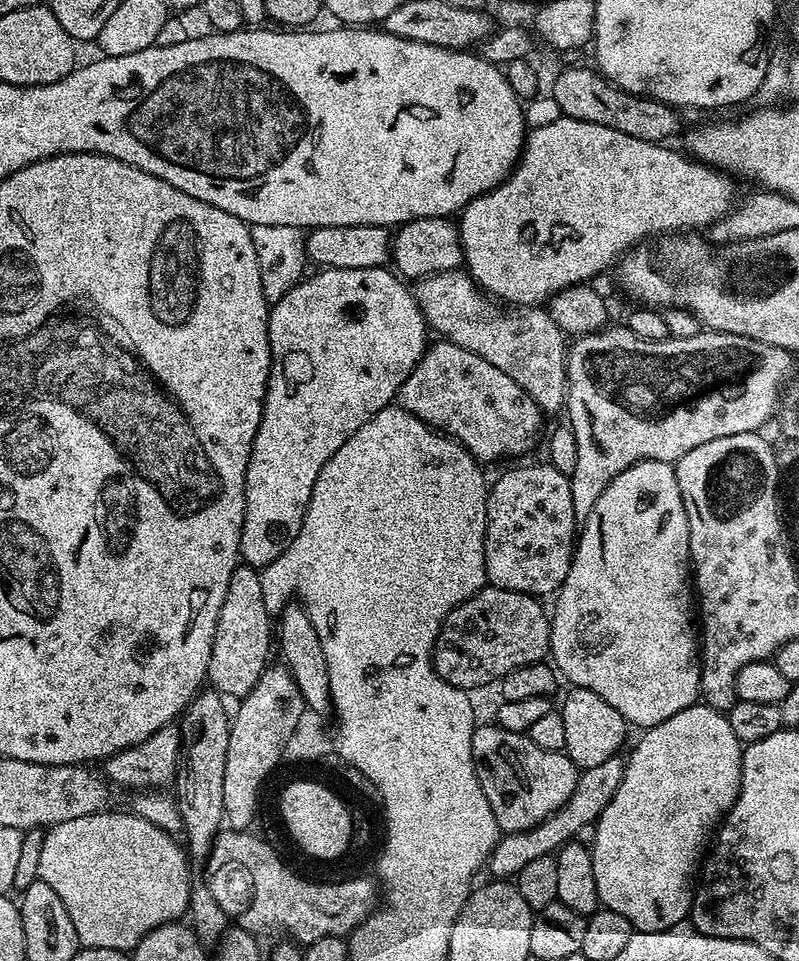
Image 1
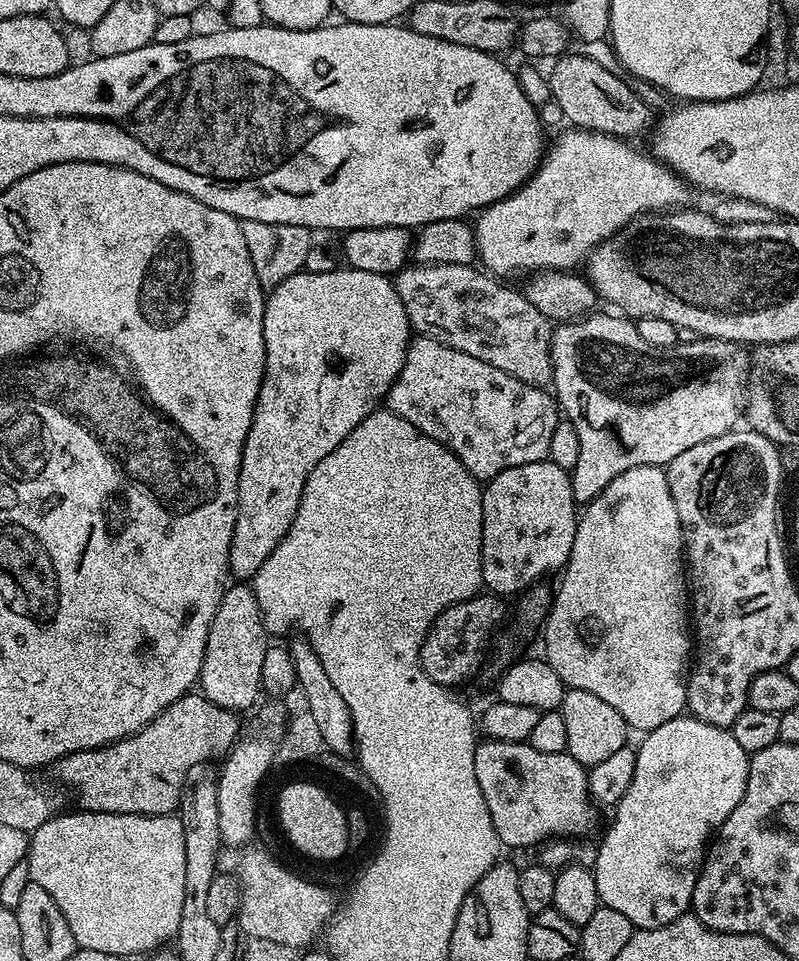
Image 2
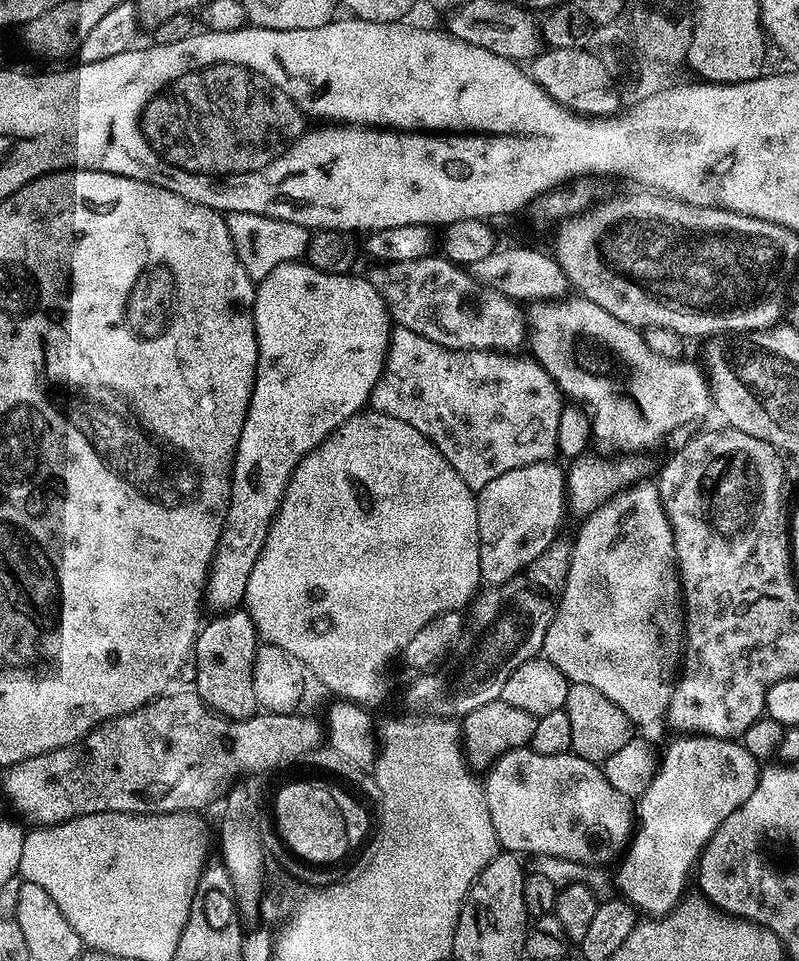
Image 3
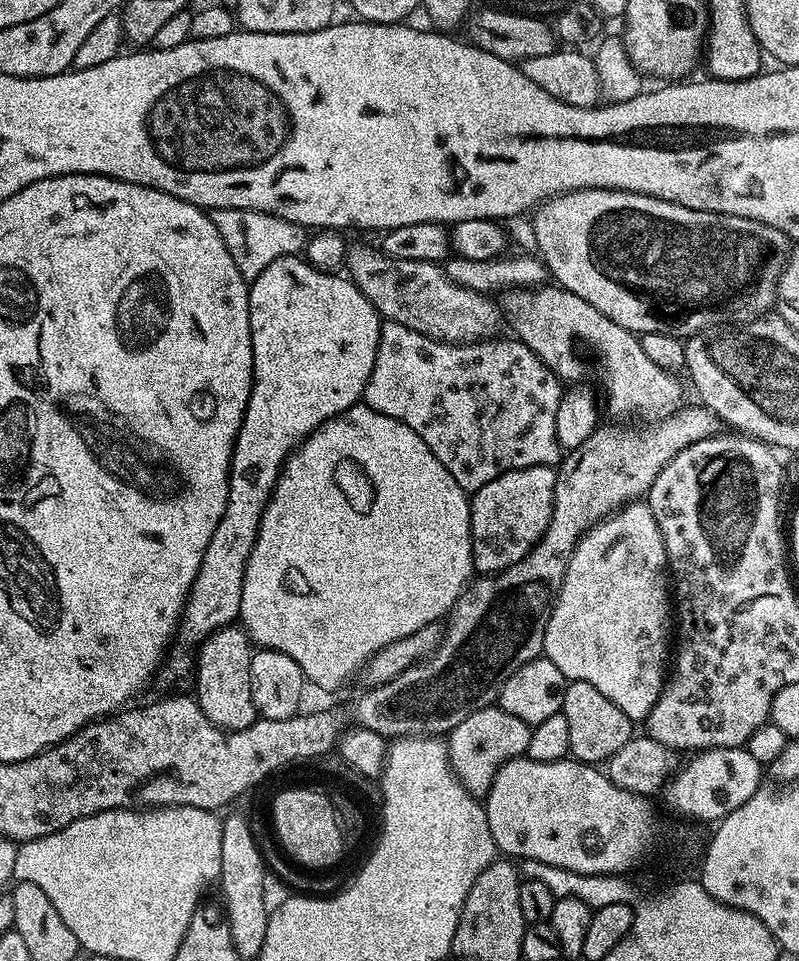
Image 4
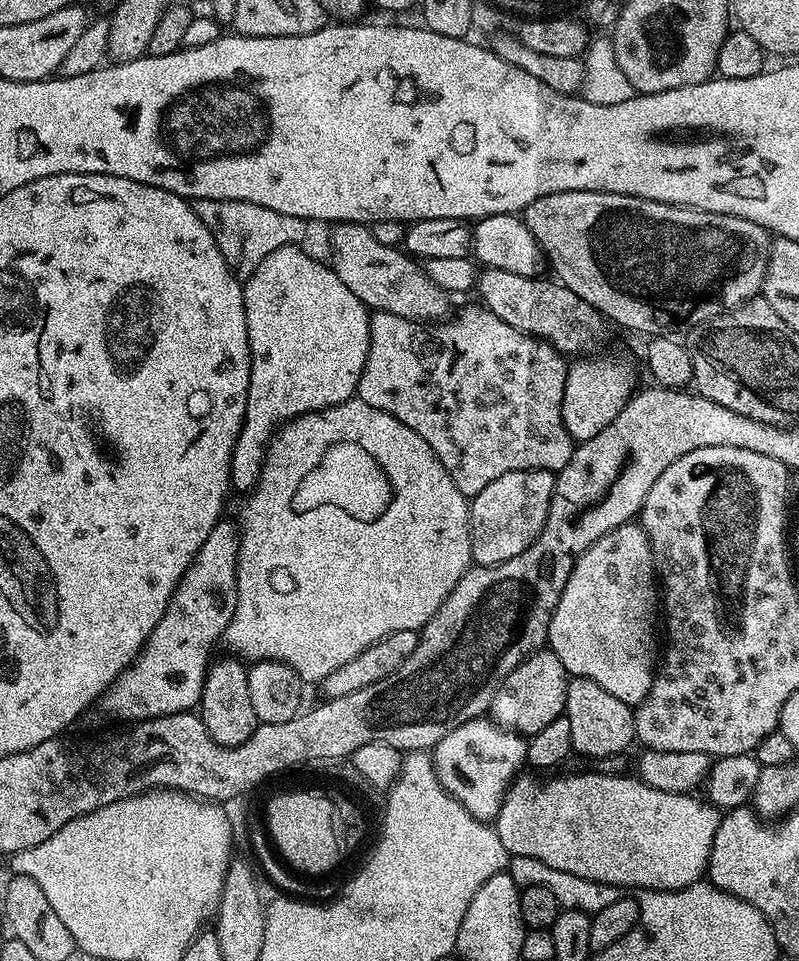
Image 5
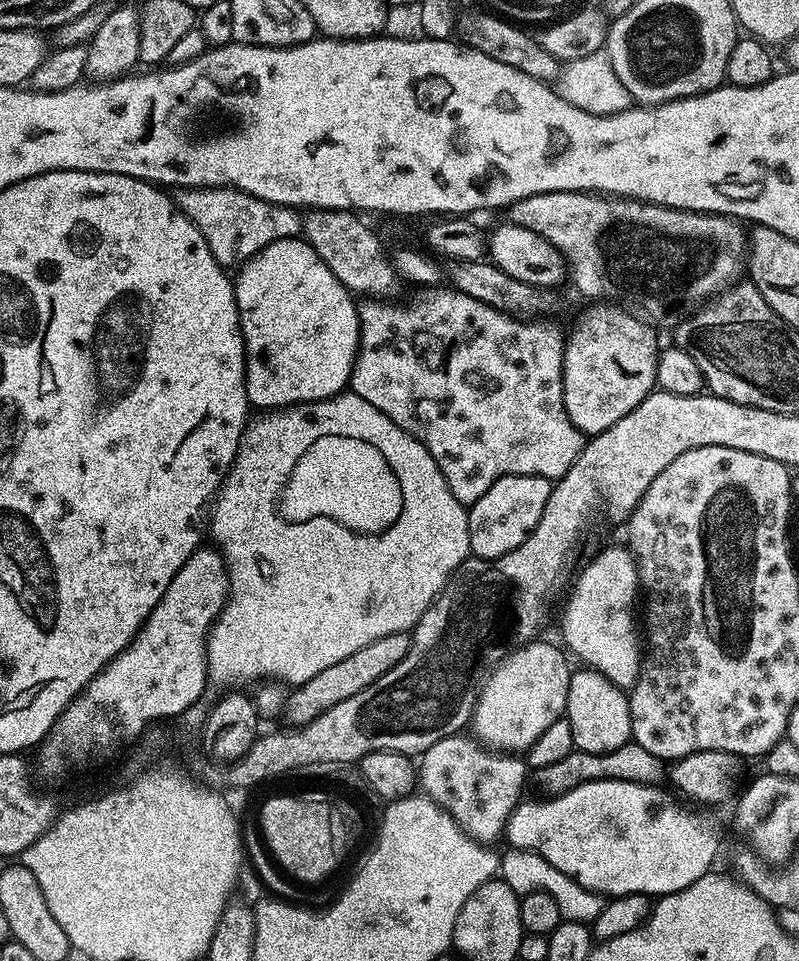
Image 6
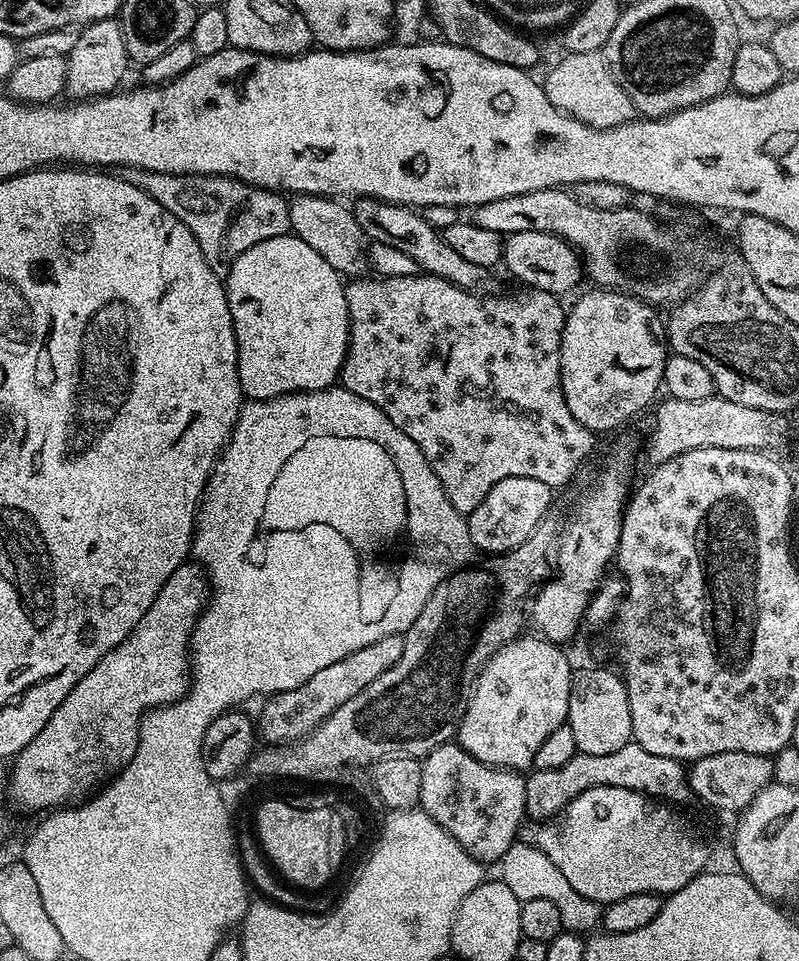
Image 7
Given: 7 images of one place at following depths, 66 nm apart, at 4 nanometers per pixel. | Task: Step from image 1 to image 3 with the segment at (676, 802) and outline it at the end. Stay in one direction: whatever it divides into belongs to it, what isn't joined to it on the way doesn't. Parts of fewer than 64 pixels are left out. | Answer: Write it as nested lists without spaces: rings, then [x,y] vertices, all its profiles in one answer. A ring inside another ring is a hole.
[[[680,734],[675,737],[677,740],[669,746],[664,752],[664,757],[660,756],[658,767],[652,774],[652,780],[649,781],[645,790],[638,797],[638,803],[634,808],[634,831],[631,833],[630,843],[627,845],[628,853],[624,856],[624,861],[620,864],[620,869],[616,872],[616,884],[620,887],[619,895],[627,900],[633,908],[639,910],[645,917],[659,918],[665,916],[667,912],[671,912],[681,900],[685,899],[686,891],[684,887],[688,884],[688,875],[693,875],[694,869],[697,867],[700,855],[704,853],[705,846],[710,842],[710,838],[718,830],[718,826],[722,826],[722,822],[726,822],[726,818],[730,818],[730,814],[734,814],[734,810],[738,810],[742,806],[742,802],[746,802],[746,798],[750,798],[750,794],[754,794],[754,786],[760,777],[761,765],[752,757],[743,746],[743,743],[736,740],[723,740],[722,738],[714,738],[713,736],[700,736],[697,734]]]

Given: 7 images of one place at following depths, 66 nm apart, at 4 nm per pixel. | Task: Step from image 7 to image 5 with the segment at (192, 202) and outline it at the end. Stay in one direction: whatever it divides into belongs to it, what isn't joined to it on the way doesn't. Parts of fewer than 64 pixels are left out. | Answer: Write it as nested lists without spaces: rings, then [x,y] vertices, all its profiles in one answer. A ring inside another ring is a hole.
[[[198,200],[195,201],[194,207],[198,218],[206,222],[206,230],[214,234],[214,242],[218,242],[218,250],[222,250],[222,258],[226,258],[237,280],[241,282],[249,280],[254,270],[258,270],[258,266],[262,266],[262,262],[267,256],[274,254],[274,250],[282,250],[282,246],[291,244],[303,245],[305,243],[303,240],[308,236],[309,225],[305,220],[294,218],[290,214],[278,214],[278,210],[270,210],[270,206],[258,206],[254,202],[237,200]]]

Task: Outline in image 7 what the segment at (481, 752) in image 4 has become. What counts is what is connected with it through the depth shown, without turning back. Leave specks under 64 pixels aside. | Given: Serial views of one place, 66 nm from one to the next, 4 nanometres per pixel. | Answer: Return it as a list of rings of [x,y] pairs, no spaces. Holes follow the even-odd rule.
[[[457,743],[440,744],[434,751],[423,757],[422,790],[420,791],[419,807],[428,813],[438,826],[442,826],[450,835],[464,847],[465,852],[481,862],[500,862],[503,855],[517,843],[516,826],[520,818],[525,817],[524,811],[524,780],[514,770],[493,768],[483,764],[469,755]]]

